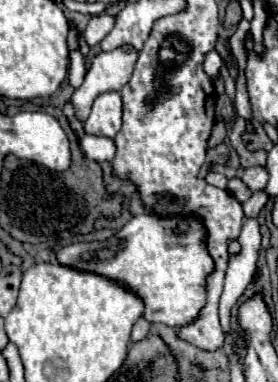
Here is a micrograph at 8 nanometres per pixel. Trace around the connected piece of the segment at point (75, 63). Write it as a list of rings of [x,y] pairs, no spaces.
[[[70,51],[70,71],[68,71],[68,83],[72,89],[78,89],[86,75],[86,63],[80,55],[80,51]]]

